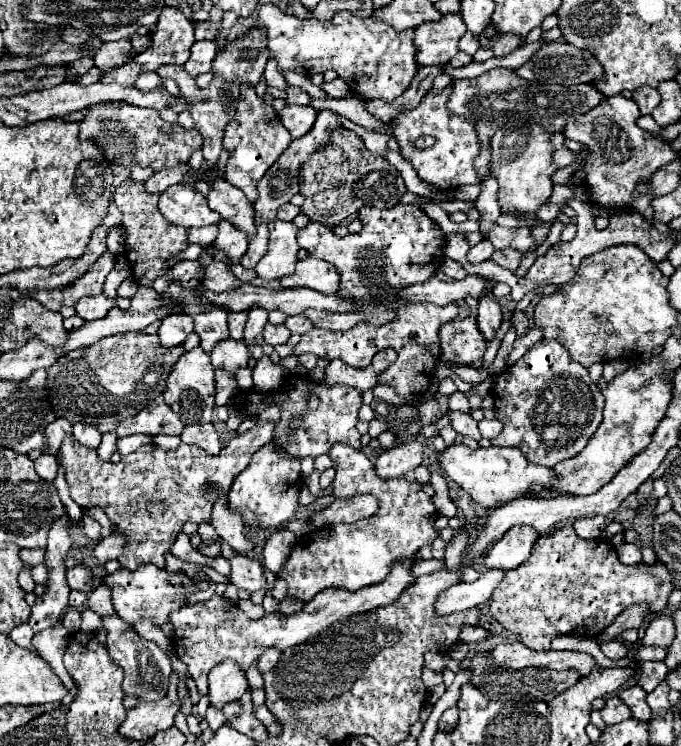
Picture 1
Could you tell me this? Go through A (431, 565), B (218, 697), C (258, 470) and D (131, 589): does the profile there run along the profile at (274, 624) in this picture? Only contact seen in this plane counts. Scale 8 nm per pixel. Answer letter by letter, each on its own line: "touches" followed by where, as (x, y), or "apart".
A: touches (411, 569)
B: touches (220, 663)
C: apart
D: touches (177, 609)

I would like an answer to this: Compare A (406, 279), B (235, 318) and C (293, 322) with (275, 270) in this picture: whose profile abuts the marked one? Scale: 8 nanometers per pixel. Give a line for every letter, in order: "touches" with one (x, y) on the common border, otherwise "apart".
A: touches (296, 238)
B: apart
C: apart

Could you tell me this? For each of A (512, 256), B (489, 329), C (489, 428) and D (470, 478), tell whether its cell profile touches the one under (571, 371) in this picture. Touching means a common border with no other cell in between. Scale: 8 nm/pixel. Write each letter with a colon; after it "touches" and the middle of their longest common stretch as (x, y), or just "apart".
A: apart
B: apart
C: touches (501, 430)
D: touches (523, 455)

